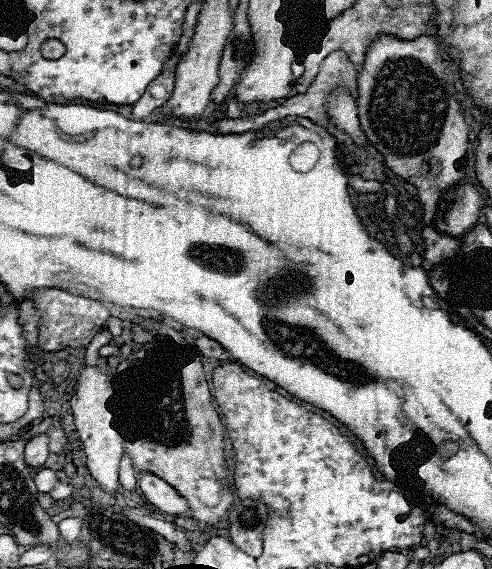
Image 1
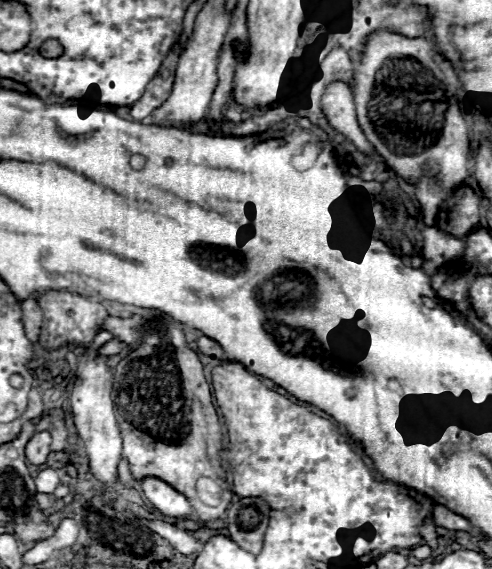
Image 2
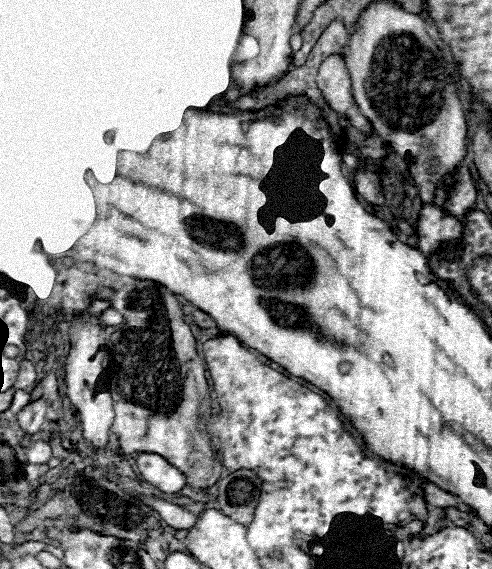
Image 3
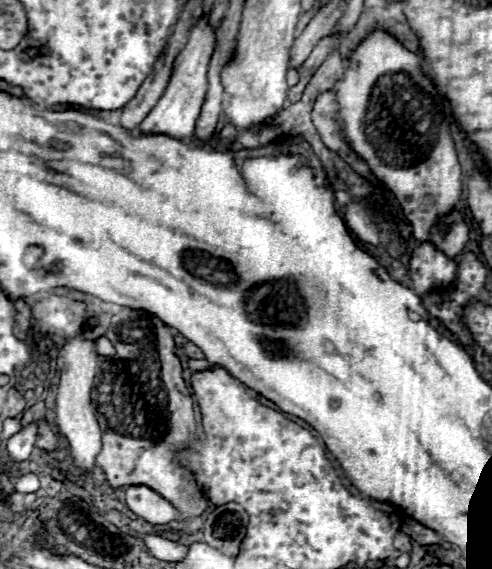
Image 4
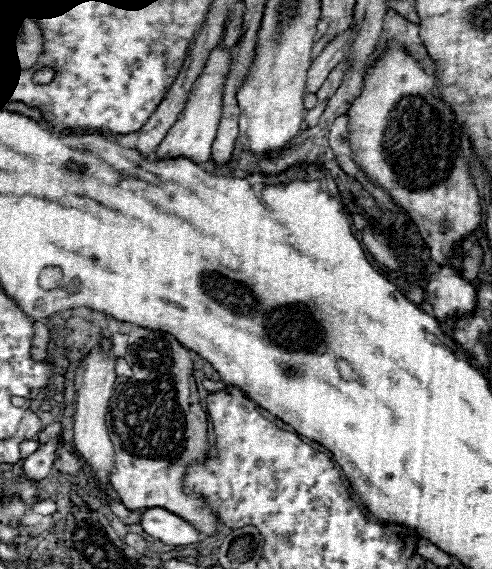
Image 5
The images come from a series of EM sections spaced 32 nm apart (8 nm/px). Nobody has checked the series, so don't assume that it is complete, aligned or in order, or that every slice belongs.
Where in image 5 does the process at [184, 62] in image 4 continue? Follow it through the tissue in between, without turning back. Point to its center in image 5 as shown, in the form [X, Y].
[191, 138]

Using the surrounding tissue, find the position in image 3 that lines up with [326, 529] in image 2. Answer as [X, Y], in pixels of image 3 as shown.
[317, 504]

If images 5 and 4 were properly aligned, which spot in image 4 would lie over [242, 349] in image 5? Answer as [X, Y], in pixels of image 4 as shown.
[225, 327]

